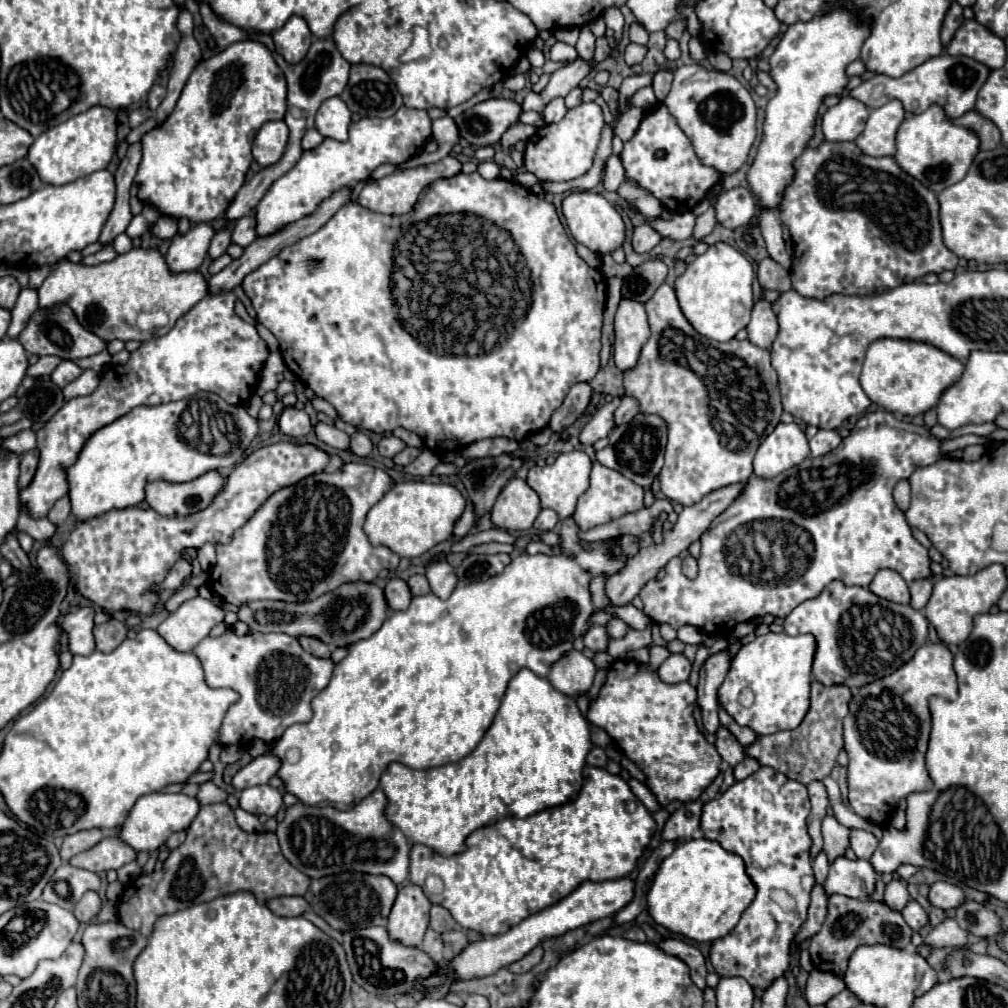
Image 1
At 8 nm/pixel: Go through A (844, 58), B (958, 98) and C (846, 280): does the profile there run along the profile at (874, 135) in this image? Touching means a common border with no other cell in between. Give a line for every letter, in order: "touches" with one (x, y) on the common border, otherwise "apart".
A: apart
B: touches (891, 100)
C: touches (869, 154)

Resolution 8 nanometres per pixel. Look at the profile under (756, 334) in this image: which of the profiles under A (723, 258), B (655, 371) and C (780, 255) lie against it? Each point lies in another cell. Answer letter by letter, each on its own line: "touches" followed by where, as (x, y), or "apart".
A: touches (750, 314)
B: touches (756, 344)
C: apart

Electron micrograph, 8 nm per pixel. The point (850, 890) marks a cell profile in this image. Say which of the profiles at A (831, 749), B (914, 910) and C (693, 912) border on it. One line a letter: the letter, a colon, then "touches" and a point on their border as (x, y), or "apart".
A: apart
B: apart
C: apart

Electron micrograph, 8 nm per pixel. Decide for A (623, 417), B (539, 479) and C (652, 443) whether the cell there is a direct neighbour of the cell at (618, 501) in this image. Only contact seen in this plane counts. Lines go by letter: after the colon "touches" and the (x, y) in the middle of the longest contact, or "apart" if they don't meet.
A: apart
B: touches (585, 490)
C: touches (621, 473)

